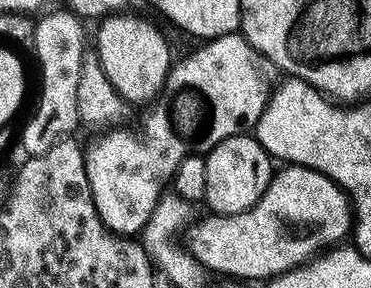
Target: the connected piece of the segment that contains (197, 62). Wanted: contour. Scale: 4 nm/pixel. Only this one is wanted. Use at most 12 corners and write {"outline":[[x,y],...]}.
{"outline":[[240,32],[174,60],[84,146],[101,222],[137,235],[183,159],[252,130],[279,70]]}

